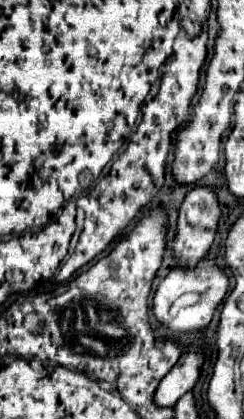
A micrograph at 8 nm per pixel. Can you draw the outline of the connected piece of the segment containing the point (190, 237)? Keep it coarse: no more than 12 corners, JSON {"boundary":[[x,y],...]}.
{"boundary":[[194,188],[178,210],[172,266],[192,270],[210,250],[218,200]]}

